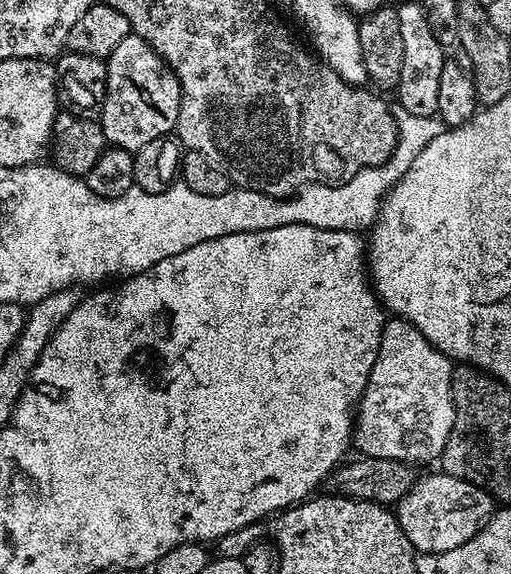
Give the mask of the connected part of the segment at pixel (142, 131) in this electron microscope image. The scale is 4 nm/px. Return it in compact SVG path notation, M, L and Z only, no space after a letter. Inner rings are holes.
M131 35L115 47L107 64L105 104L99 110L106 142L119 149L136 151L151 143L151 139L170 136L179 119L181 84L165 60L142 37Z

